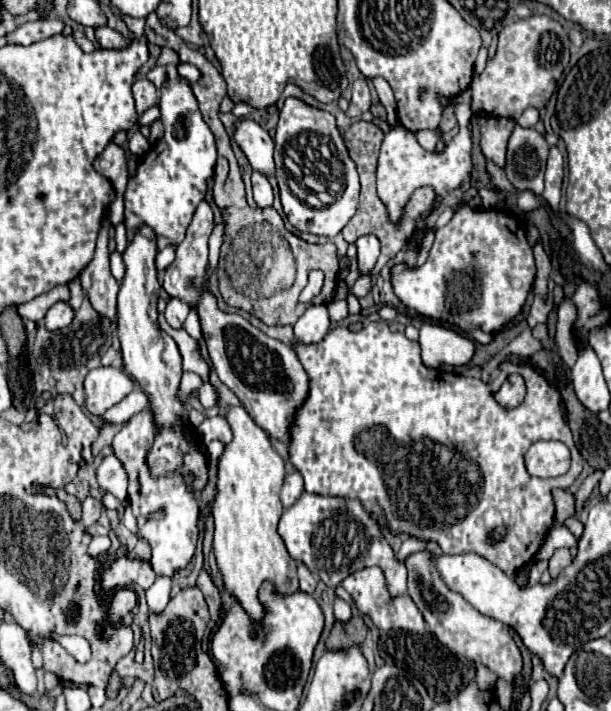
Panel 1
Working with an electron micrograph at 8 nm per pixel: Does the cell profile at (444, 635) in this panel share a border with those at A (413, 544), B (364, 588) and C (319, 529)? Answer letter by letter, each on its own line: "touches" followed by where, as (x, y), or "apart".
A: touches (414, 552)
B: touches (418, 610)
C: touches (406, 575)

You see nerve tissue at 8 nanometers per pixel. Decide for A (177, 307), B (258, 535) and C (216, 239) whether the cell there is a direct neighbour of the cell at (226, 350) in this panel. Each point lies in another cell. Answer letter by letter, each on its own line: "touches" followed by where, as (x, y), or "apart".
A: touches (181, 301)
B: touches (255, 422)
C: touches (208, 252)

